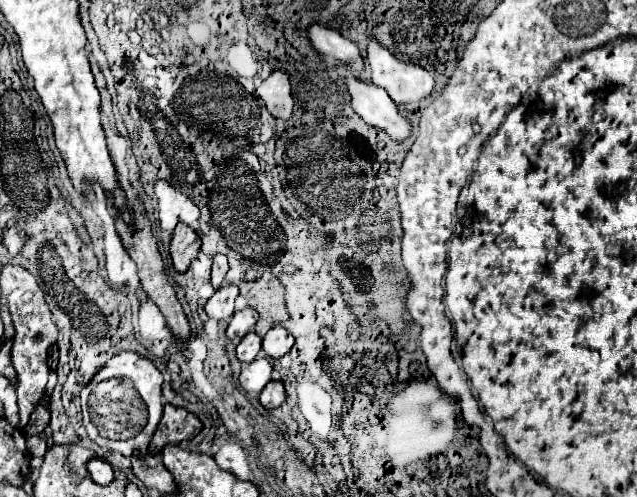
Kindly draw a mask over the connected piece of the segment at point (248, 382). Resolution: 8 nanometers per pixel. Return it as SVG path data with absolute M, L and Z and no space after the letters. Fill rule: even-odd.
M255 358L251 364L243 364L239 384L247 392L261 392L271 380L271 362L267 358Z

